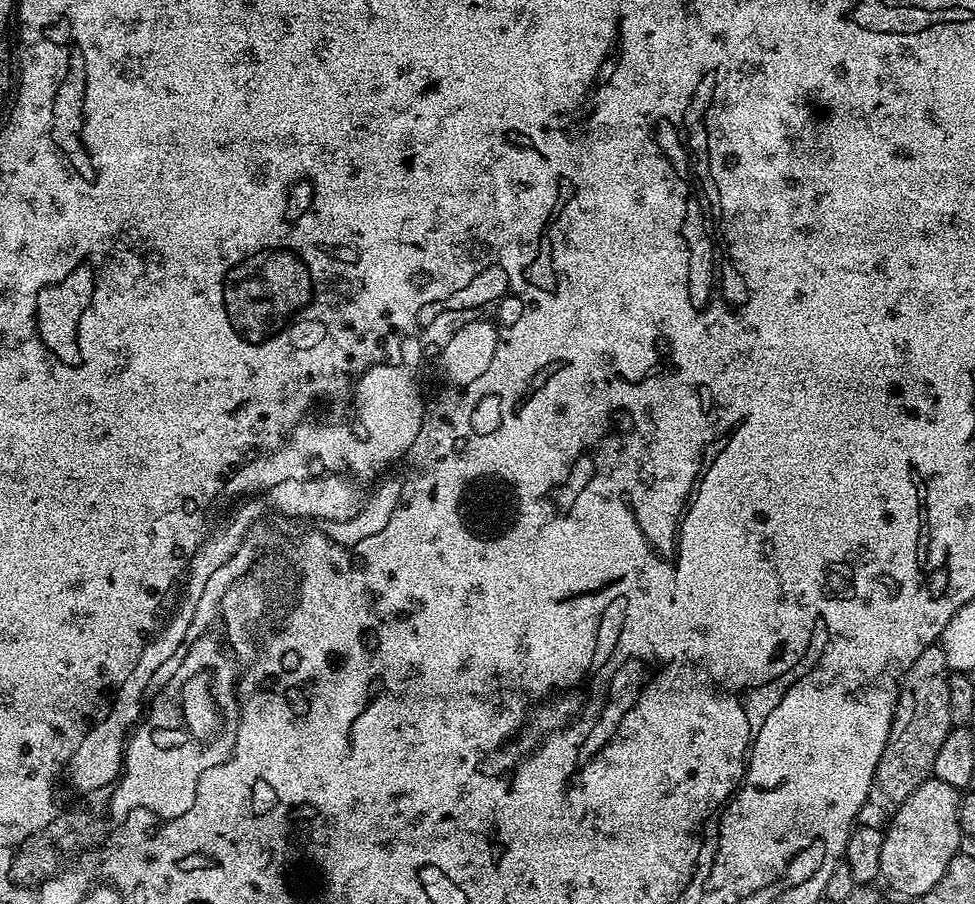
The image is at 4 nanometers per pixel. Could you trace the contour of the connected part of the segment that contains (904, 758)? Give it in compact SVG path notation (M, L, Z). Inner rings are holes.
M939 643L924 648L922 654L914 658L910 670L906 670L904 679L900 681L886 750L882 750L882 758L878 758L866 802L862 802L860 807L858 820L863 827L883 829L898 806L902 806L902 802L906 802L906 798L910 798L910 794L914 794L914 790L932 776L934 758L938 758L938 750L942 742L946 742L946 734L954 727L950 718L949 675L946 657Z

